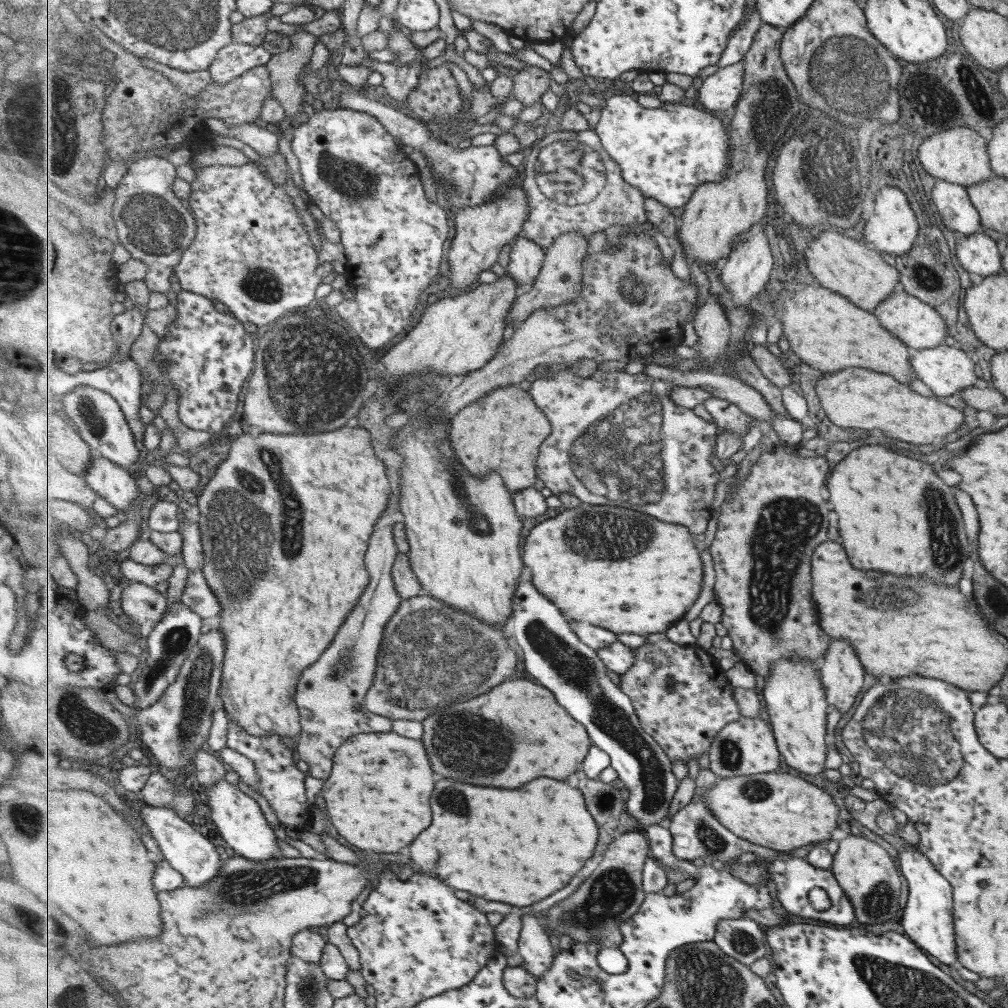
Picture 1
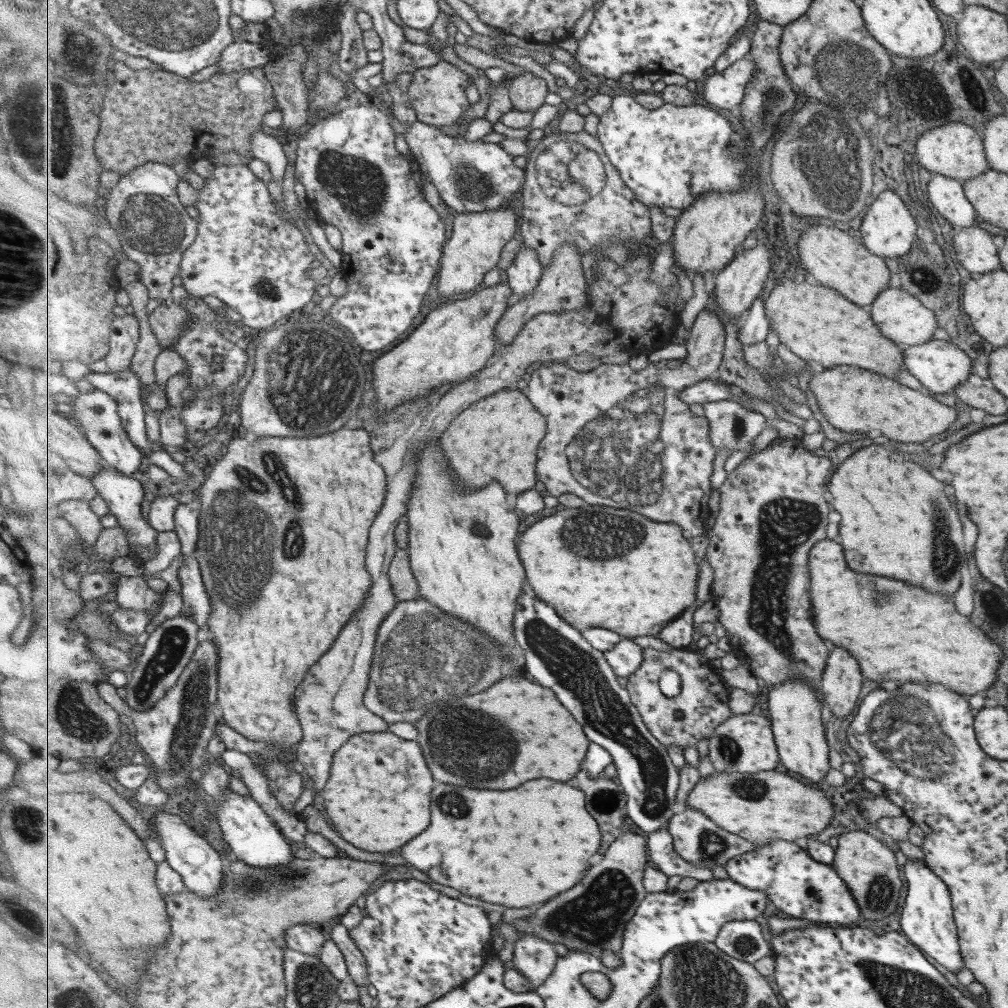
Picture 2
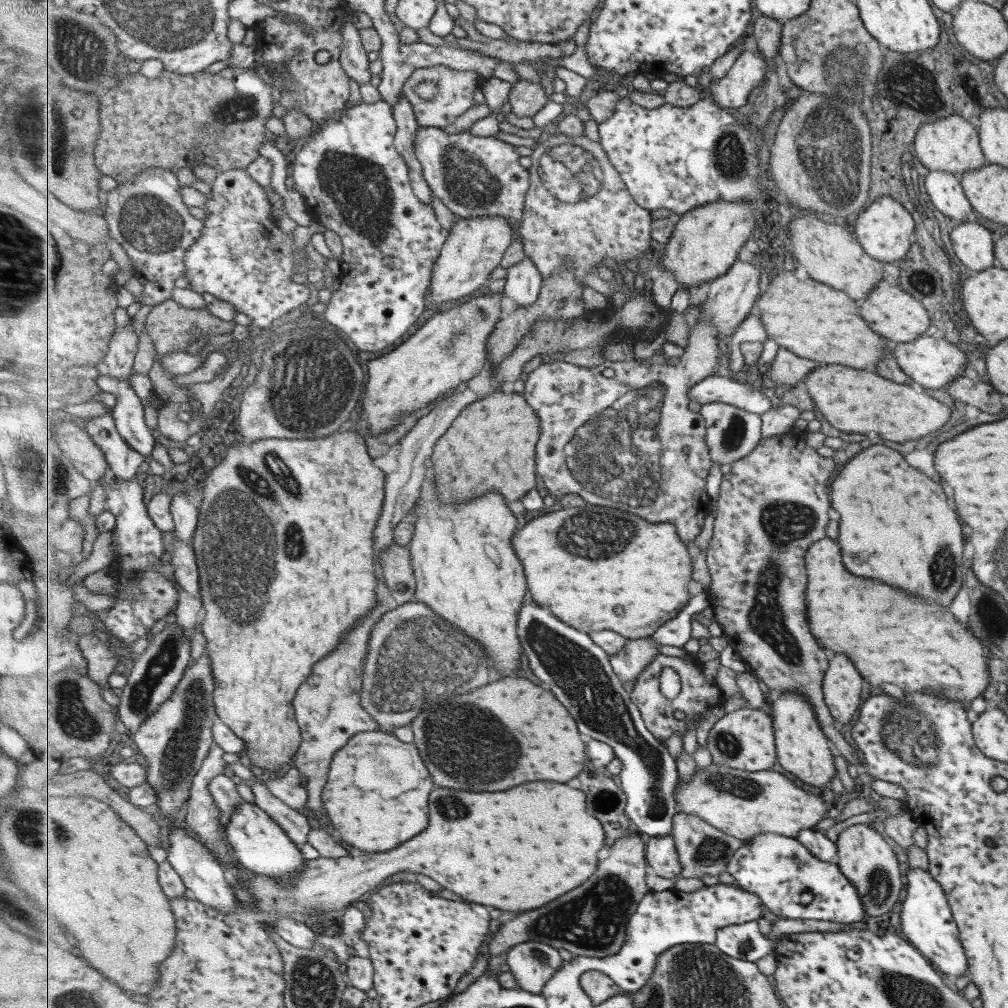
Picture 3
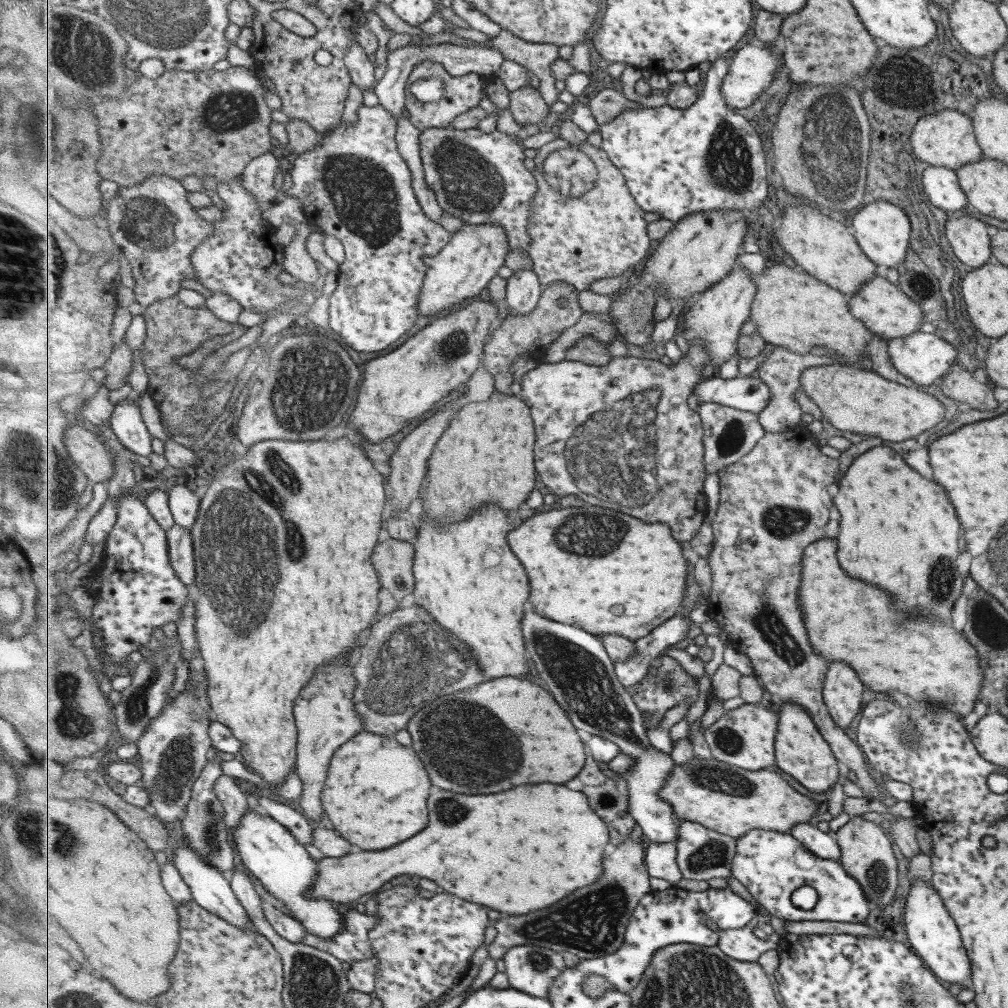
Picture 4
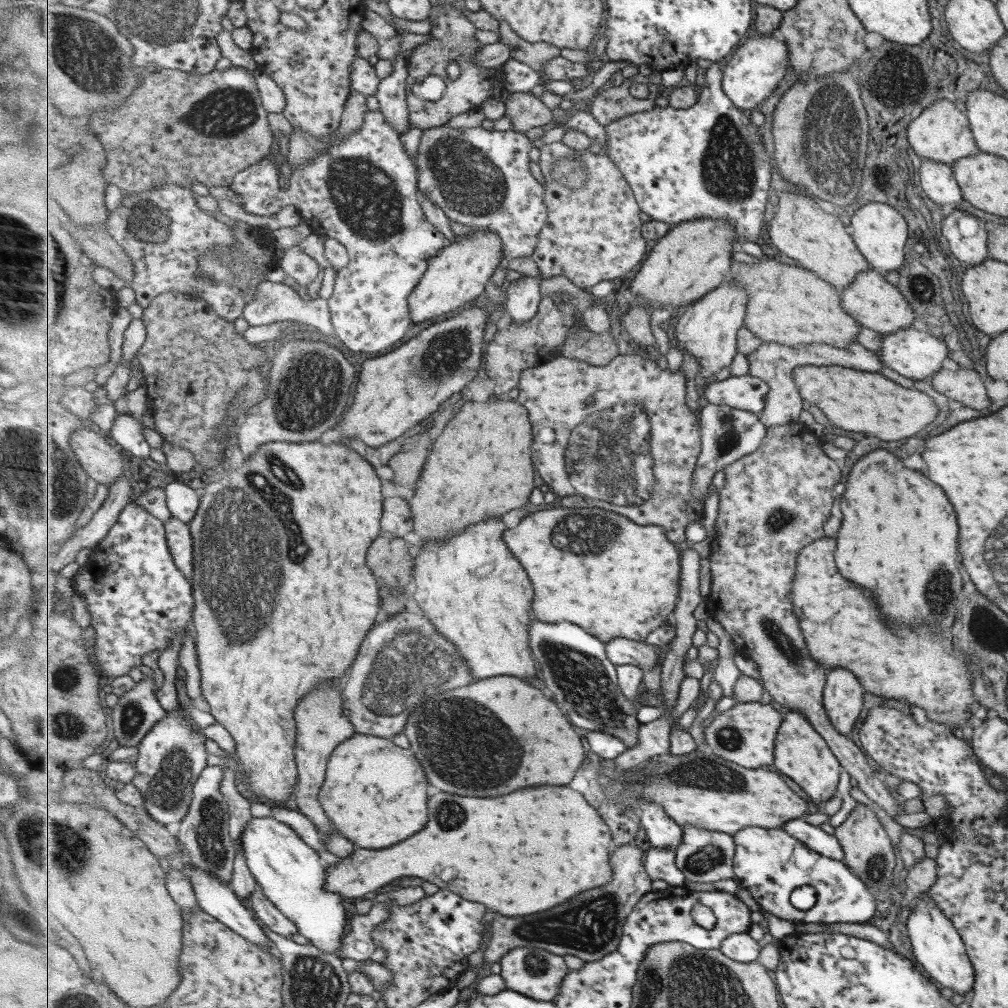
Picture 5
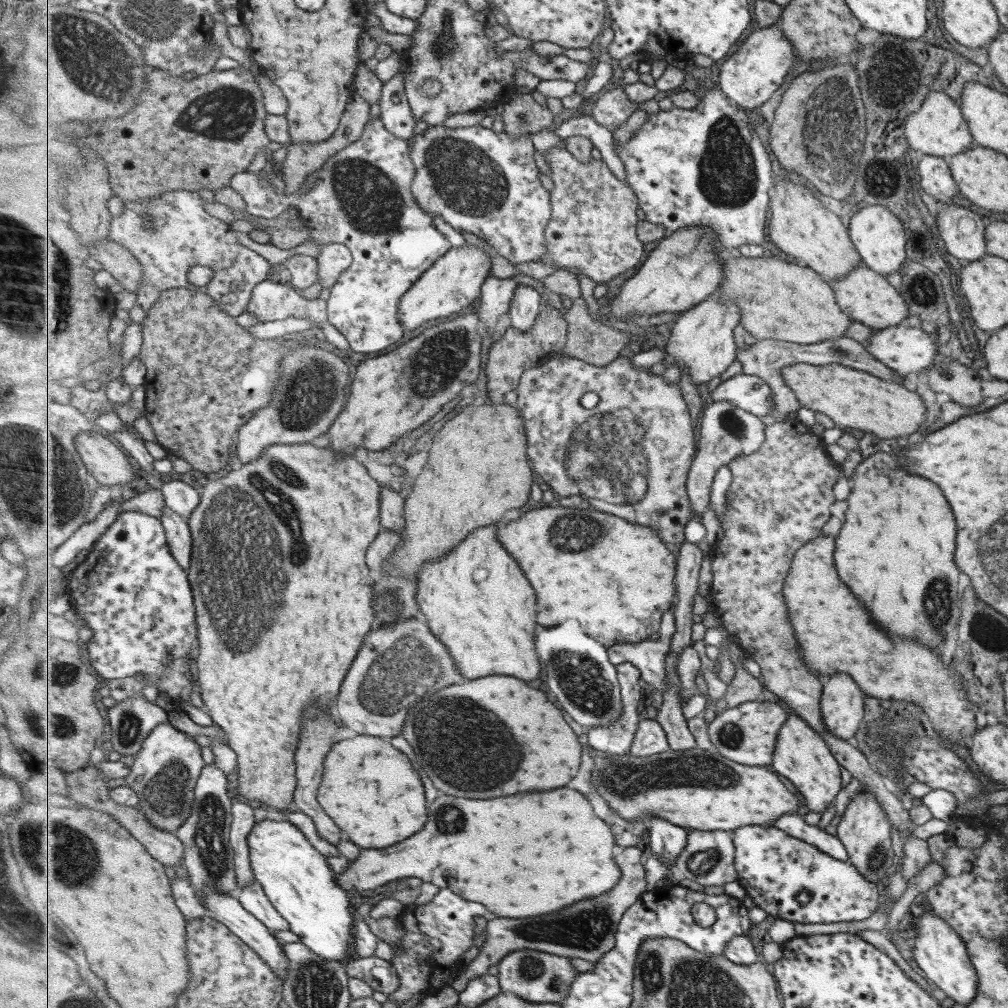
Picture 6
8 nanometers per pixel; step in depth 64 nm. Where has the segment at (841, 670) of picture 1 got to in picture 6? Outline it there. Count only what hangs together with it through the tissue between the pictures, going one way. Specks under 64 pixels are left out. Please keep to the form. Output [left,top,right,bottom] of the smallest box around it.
[820,674,863,740]

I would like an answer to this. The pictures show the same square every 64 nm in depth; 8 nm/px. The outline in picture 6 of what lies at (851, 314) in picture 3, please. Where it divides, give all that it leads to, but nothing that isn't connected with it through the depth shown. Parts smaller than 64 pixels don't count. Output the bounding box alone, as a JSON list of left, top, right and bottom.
[721,252,852,345]

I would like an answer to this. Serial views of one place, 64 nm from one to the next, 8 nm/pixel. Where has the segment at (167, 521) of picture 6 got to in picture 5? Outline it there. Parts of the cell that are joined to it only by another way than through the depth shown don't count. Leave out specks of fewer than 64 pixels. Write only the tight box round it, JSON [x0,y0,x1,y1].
[164,516,194,580]

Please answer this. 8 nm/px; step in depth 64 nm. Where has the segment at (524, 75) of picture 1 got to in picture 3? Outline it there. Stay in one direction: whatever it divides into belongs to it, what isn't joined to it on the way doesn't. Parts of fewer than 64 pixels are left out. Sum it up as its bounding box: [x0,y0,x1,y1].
[508,79,548,118]

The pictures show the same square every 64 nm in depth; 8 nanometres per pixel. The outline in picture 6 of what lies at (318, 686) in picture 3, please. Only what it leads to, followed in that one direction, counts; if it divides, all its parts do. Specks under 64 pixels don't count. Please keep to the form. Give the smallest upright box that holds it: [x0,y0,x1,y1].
[294,708,343,844]

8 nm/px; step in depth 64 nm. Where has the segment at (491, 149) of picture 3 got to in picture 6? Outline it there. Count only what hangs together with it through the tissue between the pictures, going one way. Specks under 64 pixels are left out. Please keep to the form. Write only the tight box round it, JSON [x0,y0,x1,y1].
[408,125,551,265]

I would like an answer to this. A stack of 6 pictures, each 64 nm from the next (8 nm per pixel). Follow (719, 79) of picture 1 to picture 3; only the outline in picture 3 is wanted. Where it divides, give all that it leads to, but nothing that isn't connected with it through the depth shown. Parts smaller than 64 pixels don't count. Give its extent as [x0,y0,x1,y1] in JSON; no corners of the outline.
[708,50,768,108]

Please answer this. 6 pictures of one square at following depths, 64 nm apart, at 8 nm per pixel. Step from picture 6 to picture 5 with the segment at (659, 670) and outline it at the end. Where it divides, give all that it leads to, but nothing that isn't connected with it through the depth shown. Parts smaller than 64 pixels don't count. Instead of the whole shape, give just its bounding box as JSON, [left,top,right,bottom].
[607,637,661,672]

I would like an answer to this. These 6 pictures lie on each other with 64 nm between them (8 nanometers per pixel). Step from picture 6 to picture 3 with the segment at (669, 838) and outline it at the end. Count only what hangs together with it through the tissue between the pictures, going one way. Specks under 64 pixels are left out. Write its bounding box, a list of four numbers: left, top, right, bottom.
[518,594,680,837]

